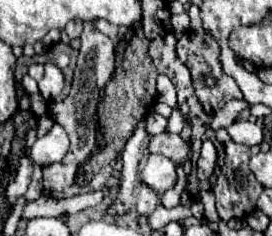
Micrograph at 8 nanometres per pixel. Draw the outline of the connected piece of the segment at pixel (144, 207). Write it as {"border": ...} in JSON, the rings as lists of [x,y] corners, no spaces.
{"border":[[[141,184],[141,190],[139,190],[139,200],[137,200],[137,210],[139,214],[147,216],[155,210],[157,206],[157,192],[155,190],[149,190],[149,186]]]}

